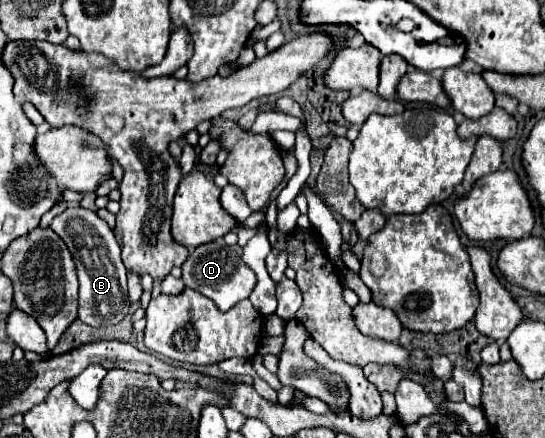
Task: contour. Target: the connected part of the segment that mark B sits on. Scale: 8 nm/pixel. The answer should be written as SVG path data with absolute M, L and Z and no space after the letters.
M67 208L59 218L53 218L51 228L67 244L79 276L79 318L89 326L113 326L129 312L127 276L121 262L119 244L113 230L97 212L87 208Z

